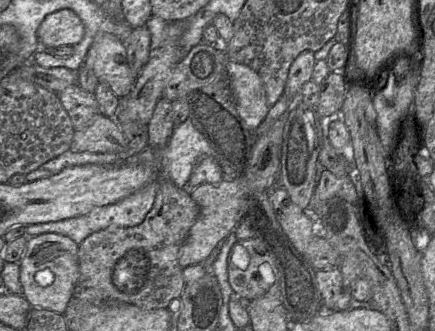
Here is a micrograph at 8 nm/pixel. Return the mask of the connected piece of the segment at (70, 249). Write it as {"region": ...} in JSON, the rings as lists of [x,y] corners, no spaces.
{"region":[[[43,233],[28,237],[24,255],[19,262],[21,294],[32,308],[64,314],[79,279],[79,245],[68,236]]]}

